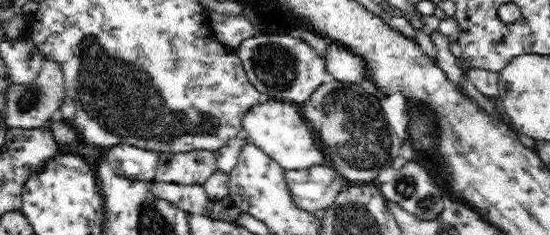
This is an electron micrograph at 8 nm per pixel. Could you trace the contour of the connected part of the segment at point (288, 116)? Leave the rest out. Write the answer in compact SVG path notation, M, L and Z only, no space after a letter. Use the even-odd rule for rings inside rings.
M268 99L249 108L242 118L242 134L268 154L284 170L301 170L325 164L318 139L301 113L299 105Z

